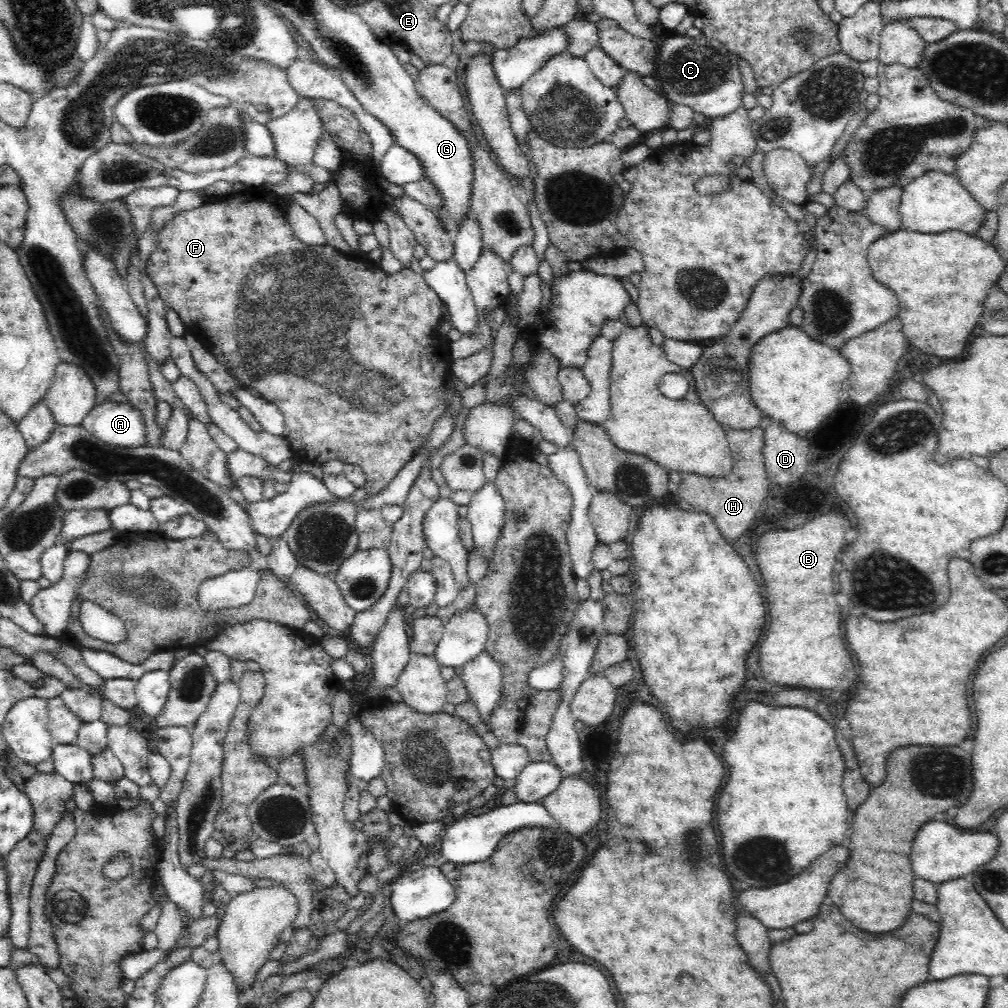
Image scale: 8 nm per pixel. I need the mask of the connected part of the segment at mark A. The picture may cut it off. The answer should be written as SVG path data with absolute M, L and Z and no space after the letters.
M108 401L96 405L81 427L114 448L137 449L148 444L144 418L130 402Z

